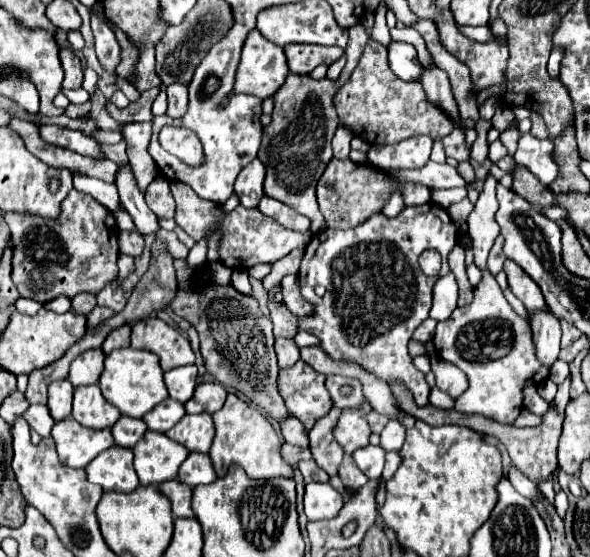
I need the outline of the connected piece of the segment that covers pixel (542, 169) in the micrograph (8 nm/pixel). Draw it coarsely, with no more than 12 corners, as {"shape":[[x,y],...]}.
{"shape":[[525,133],[513,155],[543,185],[555,179],[553,141]]}

